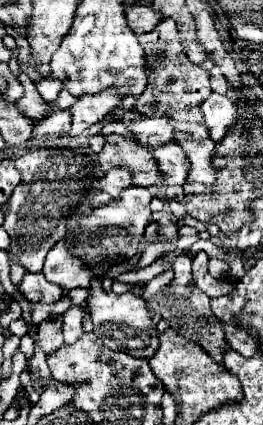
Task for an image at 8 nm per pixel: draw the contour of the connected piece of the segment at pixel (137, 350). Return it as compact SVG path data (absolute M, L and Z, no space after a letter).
M92 279L90 295L88 295L88 309L90 309L90 317L94 321L94 333L106 347L118 349L118 351L128 351L130 355L136 355L136 357L142 357L142 359L150 359L156 353L158 331L156 331L156 325L150 319L146 301L142 297L138 297L130 291L124 293L124 295L104 291L102 281Z

